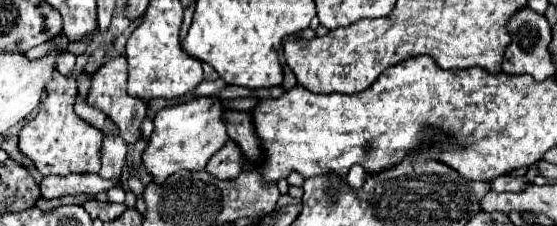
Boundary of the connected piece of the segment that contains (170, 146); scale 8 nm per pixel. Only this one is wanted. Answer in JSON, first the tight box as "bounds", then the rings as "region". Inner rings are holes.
{"bounds":[142,98,230,184],"region":[[[194,98],[186,104],[162,108],[154,118],[154,132],[150,136],[148,148],[142,152],[142,166],[152,176],[152,182],[162,184],[168,176],[180,170],[204,170],[208,158],[212,158],[212,154],[230,140],[222,114],[222,102],[214,98]]]}

